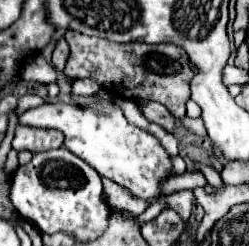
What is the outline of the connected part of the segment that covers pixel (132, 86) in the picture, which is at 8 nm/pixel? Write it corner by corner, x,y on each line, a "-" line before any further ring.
66,32
66,42
70,44
70,58
64,68
64,74
72,80
78,78
94,78
106,90
114,90
120,96
128,98
146,98
164,104
176,118
186,116
186,102
190,98
190,80
194,76
194,68
184,56
184,50
174,44
146,44
146,42
130,42
118,44
102,38
88,38
84,34

